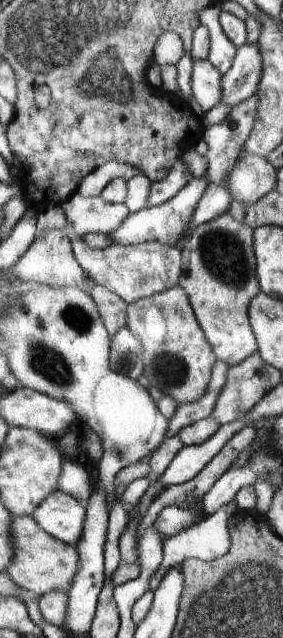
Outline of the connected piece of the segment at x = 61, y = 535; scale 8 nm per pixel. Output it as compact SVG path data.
M56 490L50 493L41 503L37 506L32 513L32 518L36 521L36 524L52 536L52 538L65 542L70 546L76 546L79 541L80 535L83 533L84 517L86 509L84 505L81 505L75 498L72 498L69 494Z

